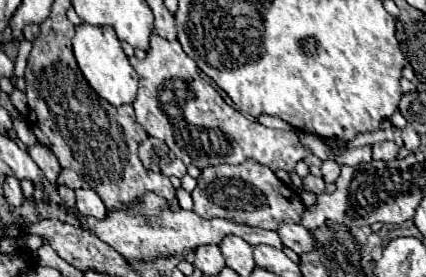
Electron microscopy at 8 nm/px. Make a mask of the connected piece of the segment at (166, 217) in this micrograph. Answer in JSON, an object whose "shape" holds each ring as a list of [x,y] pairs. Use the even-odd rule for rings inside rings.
{"shape":[[[145,193],[143,201],[137,203],[137,205],[129,205],[127,211],[107,213],[107,217],[103,221],[97,221],[93,217],[85,217],[79,211],[75,211],[75,217],[79,219],[79,223],[87,231],[97,235],[101,241],[105,241],[113,249],[117,249],[127,261],[135,261],[135,259],[151,261],[157,255],[175,255],[175,253],[195,249],[199,245],[219,245],[223,241],[223,237],[227,237],[227,235],[237,235],[243,241],[247,241],[249,245],[271,245],[275,249],[285,247],[283,241],[279,239],[277,231],[239,225],[239,223],[233,223],[229,219],[207,221],[207,219],[199,217],[197,213],[183,211],[183,209],[171,211],[169,203],[161,197],[157,197],[155,193]]]}

